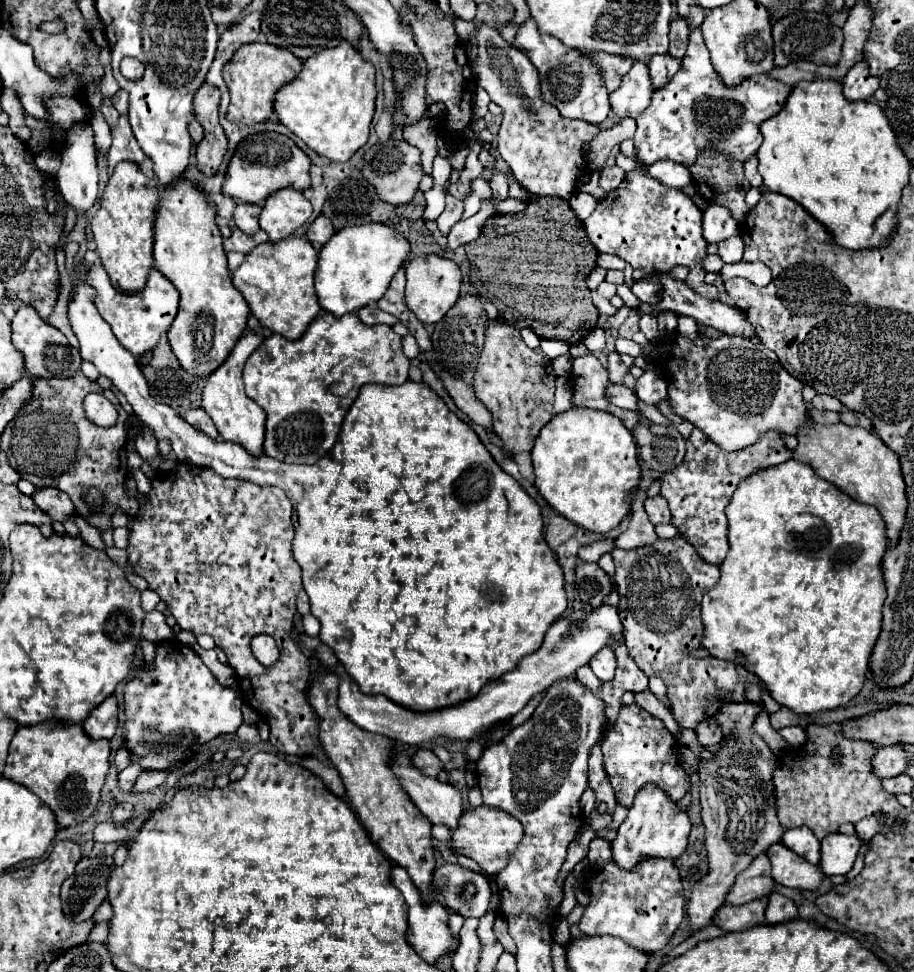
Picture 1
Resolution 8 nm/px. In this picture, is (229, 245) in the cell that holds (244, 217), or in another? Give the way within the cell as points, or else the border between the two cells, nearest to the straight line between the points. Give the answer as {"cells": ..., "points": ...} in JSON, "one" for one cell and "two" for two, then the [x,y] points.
{"cells":"two","points":[[236,227],[239,227],[241,230],[244,230],[246,233],[248,233],[248,235],[257,234],[257,232],[260,232],[261,230]]}

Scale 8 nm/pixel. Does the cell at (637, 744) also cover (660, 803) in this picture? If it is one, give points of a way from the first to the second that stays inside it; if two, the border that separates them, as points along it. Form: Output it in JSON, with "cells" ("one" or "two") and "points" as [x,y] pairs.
{"cells":"two","points":[[629,808],[632,806],[636,793],[648,783],[655,783],[664,791],[667,791],[670,799],[677,802]]}

